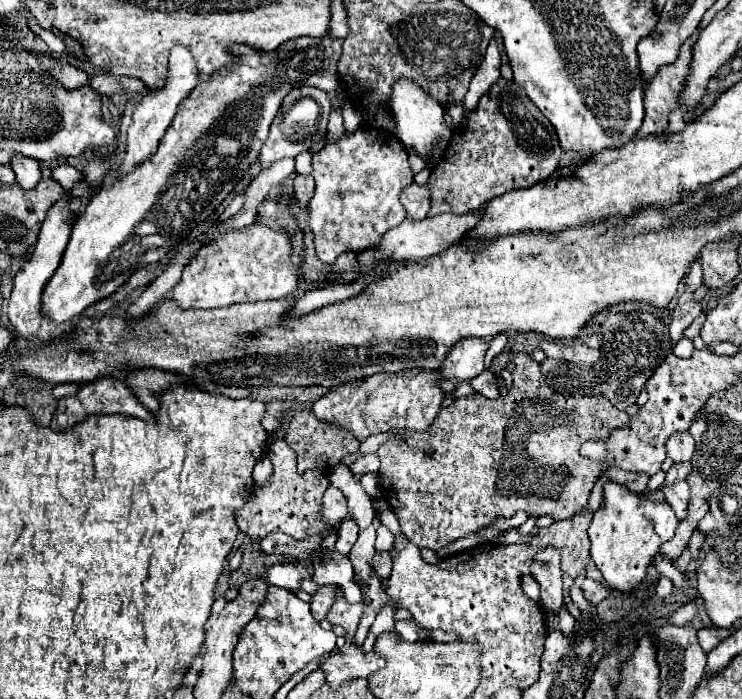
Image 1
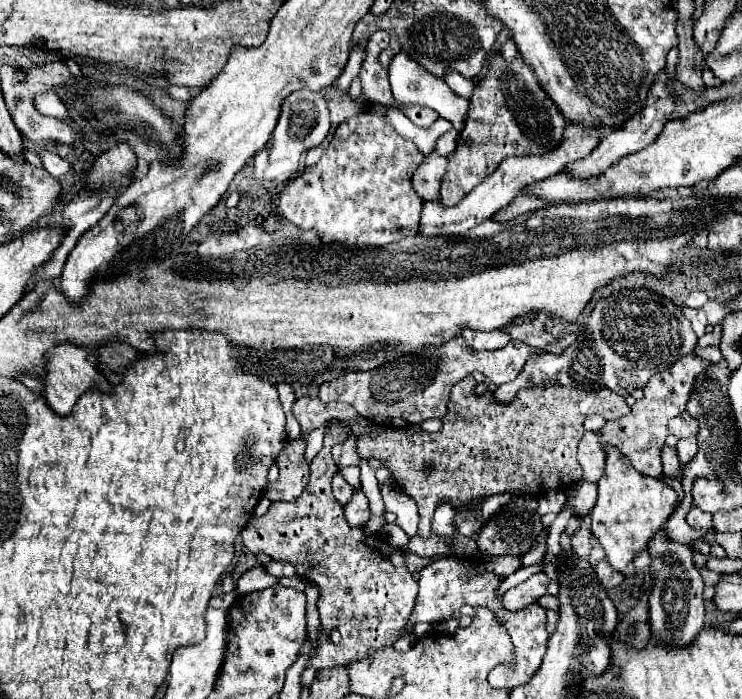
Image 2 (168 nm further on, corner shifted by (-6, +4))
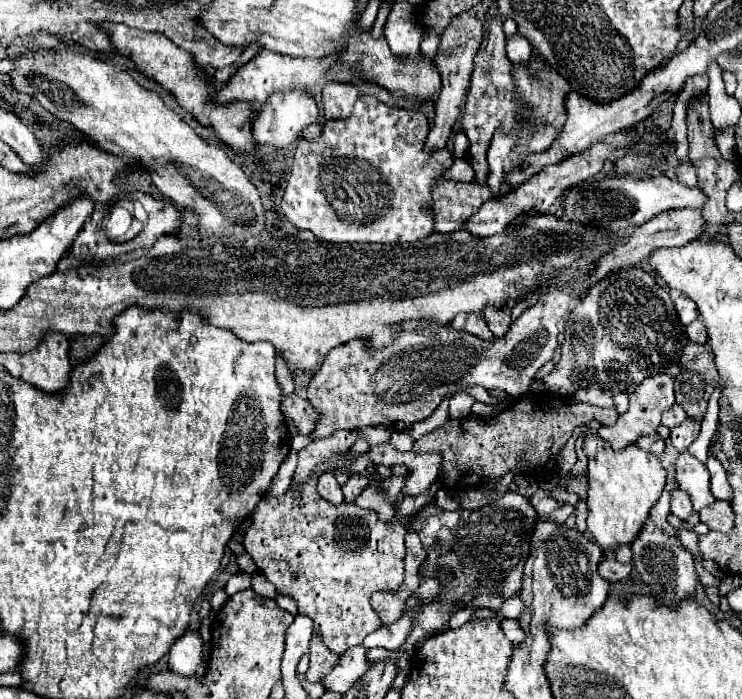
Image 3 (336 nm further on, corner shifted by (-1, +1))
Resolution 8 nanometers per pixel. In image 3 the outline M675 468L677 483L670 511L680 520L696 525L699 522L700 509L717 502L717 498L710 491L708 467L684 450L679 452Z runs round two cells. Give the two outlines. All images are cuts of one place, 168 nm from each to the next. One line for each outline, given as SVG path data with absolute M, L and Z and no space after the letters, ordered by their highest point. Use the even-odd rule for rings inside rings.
M687 450L679 452L675 465L676 468L676 488L687 492L692 501L695 513L689 518L688 523L696 525L699 522L701 508L714 505L717 498L710 491L710 473L703 461L690 456Z
M674 488L670 511L673 515L676 515L680 520L685 522L688 522L689 518L693 517L695 510L687 492L682 491L679 488Z

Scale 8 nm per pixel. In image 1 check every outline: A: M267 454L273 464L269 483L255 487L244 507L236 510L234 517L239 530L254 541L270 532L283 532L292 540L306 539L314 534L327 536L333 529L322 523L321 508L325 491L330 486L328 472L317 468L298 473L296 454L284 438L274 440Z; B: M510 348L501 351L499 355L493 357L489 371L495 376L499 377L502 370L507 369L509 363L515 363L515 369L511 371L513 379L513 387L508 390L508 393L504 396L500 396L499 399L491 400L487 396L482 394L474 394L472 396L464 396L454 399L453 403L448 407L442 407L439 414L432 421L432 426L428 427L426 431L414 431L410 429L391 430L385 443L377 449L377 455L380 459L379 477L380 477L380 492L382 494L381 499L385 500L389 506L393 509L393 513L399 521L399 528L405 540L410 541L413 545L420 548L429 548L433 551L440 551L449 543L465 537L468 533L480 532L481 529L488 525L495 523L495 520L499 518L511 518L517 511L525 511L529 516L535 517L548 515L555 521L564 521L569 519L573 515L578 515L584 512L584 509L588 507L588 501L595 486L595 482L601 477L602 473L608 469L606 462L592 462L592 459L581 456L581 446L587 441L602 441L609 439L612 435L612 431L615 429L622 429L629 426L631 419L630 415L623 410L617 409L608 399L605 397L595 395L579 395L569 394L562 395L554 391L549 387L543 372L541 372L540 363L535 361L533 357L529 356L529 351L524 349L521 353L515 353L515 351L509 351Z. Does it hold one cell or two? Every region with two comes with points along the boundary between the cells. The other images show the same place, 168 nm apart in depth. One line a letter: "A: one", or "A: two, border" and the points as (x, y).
A: one
B: one

